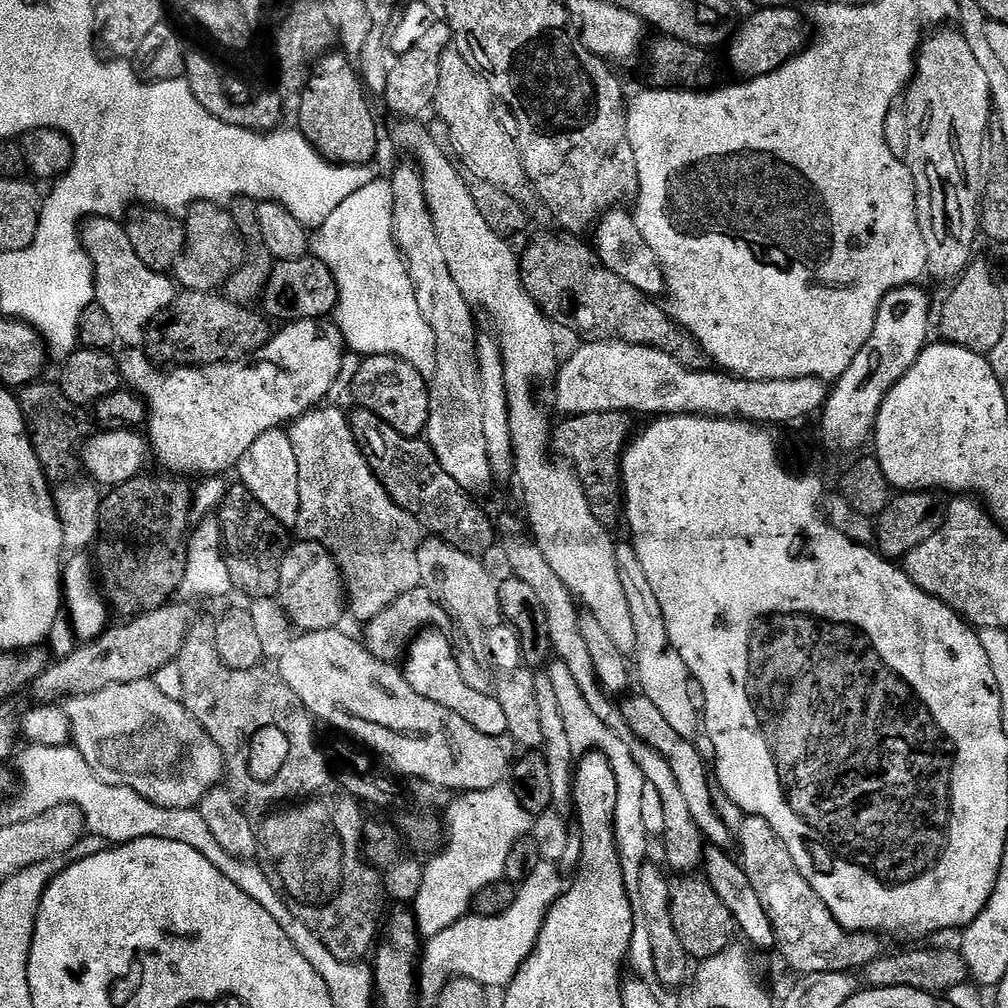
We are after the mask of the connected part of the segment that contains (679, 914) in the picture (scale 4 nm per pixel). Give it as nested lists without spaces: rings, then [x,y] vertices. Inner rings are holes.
[[[684,874],[670,883],[670,914],[674,918],[674,930],[693,961],[699,962],[722,954],[733,947],[737,939],[738,929],[732,918],[732,912],[724,905],[722,898],[714,894],[708,881],[696,874]]]

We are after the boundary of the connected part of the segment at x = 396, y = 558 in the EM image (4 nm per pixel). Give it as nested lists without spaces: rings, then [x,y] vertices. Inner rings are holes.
[[[320,406],[305,413],[296,421],[293,421],[288,430],[291,446],[294,449],[294,456],[298,461],[299,472],[299,522],[296,527],[296,534],[299,534],[297,537],[301,541],[318,543],[331,553],[342,575],[347,617],[351,617],[356,622],[370,622],[377,617],[379,619],[386,612],[388,606],[392,605],[402,594],[409,593],[410,590],[420,587],[421,575],[419,573],[416,551],[419,548],[422,527],[414,516],[394,503],[393,498],[388,495],[381,482],[377,480],[350,428],[350,420],[347,413],[336,408],[324,407]]]

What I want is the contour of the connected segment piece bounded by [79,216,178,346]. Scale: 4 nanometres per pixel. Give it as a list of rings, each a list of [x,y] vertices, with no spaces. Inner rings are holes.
[[[93,216],[83,221],[79,238],[93,264],[95,303],[99,304],[102,310],[106,310],[106,314],[110,314],[117,341],[124,346],[143,345],[152,319],[163,308],[169,308],[178,295],[173,277],[150,270],[150,266],[146,266],[146,262],[142,262],[138,254],[134,254],[128,229],[119,219]]]

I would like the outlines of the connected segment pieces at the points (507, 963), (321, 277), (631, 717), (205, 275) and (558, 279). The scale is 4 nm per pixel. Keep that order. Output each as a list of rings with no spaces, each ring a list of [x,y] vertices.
[[[541,860],[540,865],[533,870],[530,874],[530,878],[524,881],[523,884],[519,885],[518,895],[516,897],[516,901],[514,902],[514,906],[510,906],[510,910],[506,910],[500,916],[478,916],[475,914],[469,914],[464,917],[463,920],[458,922],[454,922],[449,929],[442,930],[441,933],[436,934],[434,937],[430,937],[425,939],[422,944],[422,951],[420,953],[420,966],[418,969],[418,1000],[421,1005],[428,1004],[428,1006],[435,1005],[436,1001],[439,1000],[440,995],[442,994],[442,990],[447,986],[451,980],[456,980],[460,976],[462,978],[470,978],[474,982],[478,982],[481,986],[485,988],[485,990],[489,988],[504,988],[513,978],[514,974],[518,974],[518,970],[521,966],[526,962],[526,958],[532,951],[534,950],[534,946],[538,942],[538,934],[542,930],[542,926],[544,925],[544,919],[546,918],[546,914],[552,908],[552,904],[554,901],[558,899],[561,894],[566,890],[566,880],[563,880],[560,877],[560,872],[555,863],[550,860]]]
[[[311,254],[301,260],[281,260],[273,263],[272,273],[262,297],[262,305],[264,304],[265,308],[263,311],[273,321],[276,319],[280,320],[279,322],[322,320],[331,317],[338,302],[339,290],[334,274]]]
[[[642,694],[632,695],[625,695],[618,704],[620,714],[626,720],[626,726],[643,744],[656,750],[666,760],[666,766],[670,766],[670,771],[674,774],[675,781],[678,782],[680,793],[687,802],[690,814],[698,830],[704,835],[705,841],[713,848],[731,849],[731,844],[732,847],[734,844],[734,832],[728,824],[722,822],[722,818],[718,818],[718,810],[714,810],[714,798],[712,797],[714,784],[710,779],[710,768],[709,765],[708,768],[704,765],[699,750],[695,748],[697,745],[675,733],[666,723],[666,718],[654,707],[654,702],[650,702],[650,698]]]
[[[203,200],[192,205],[183,217],[186,246],[184,256],[176,263],[174,280],[181,289],[189,292],[211,292],[223,289],[244,262],[244,238],[227,207]]]
[[[559,235],[544,236],[534,241],[519,257],[524,289],[549,320],[577,332],[588,342],[609,340],[650,346],[670,354],[670,358],[682,362],[682,366],[690,370],[703,372],[709,367],[708,355],[702,351],[700,343],[676,323],[676,317],[665,305],[663,308],[660,302],[618,278],[614,270],[606,270],[595,251],[589,245],[587,248],[579,235]]]

